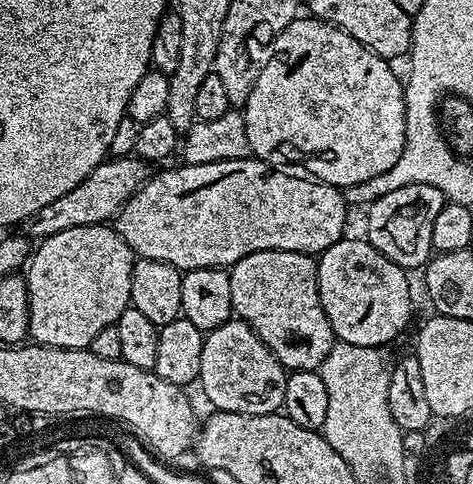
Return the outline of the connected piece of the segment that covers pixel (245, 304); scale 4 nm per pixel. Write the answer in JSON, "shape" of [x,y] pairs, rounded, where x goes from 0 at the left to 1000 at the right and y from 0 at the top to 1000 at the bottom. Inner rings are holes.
{"shape":[[[556,517],[522,525],[522,533],[482,556],[482,566],[499,659],[531,674],[603,762],[624,769],[677,762],[708,696],[674,616],[670,537],[651,521]]]}

